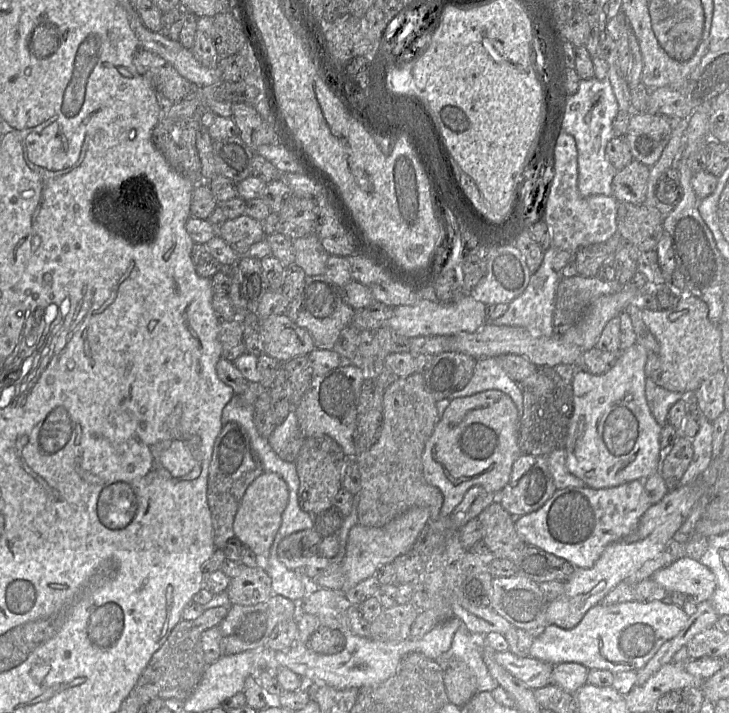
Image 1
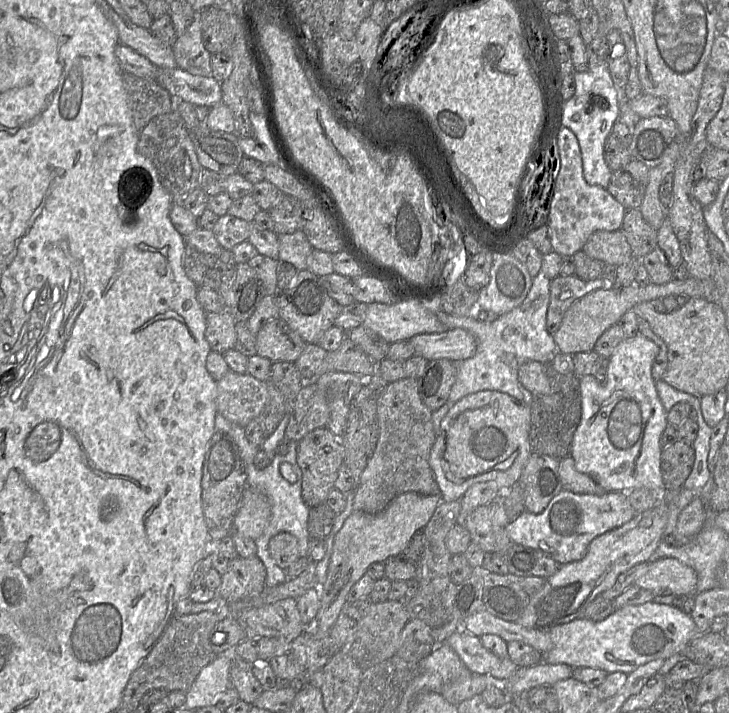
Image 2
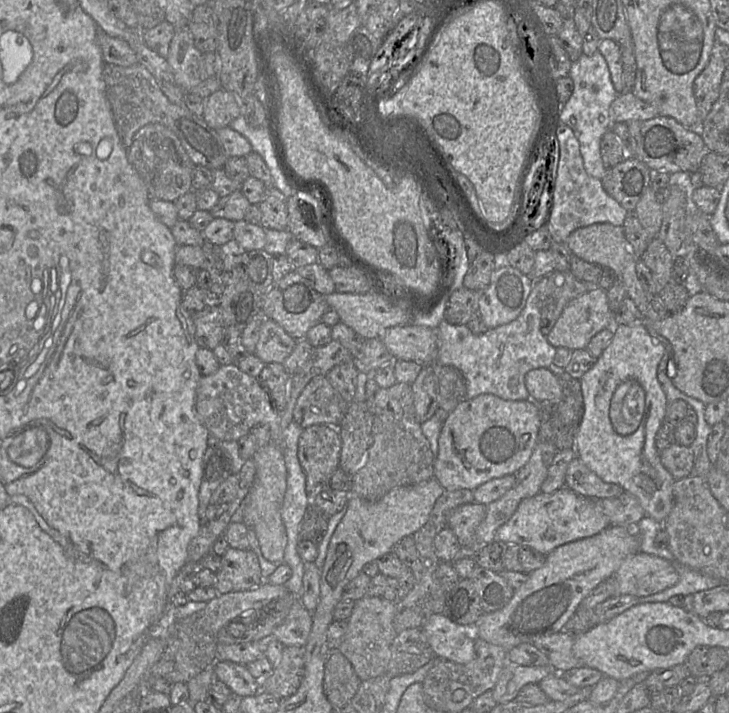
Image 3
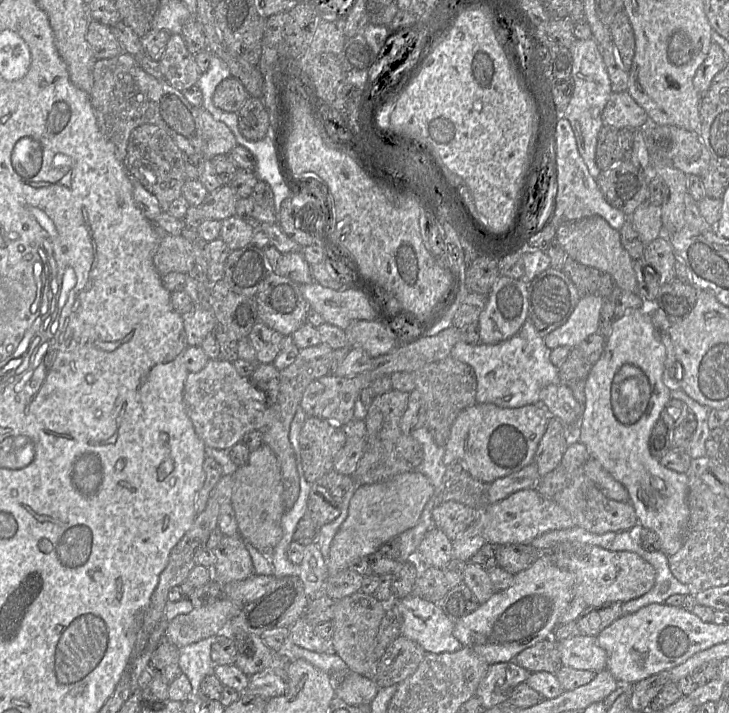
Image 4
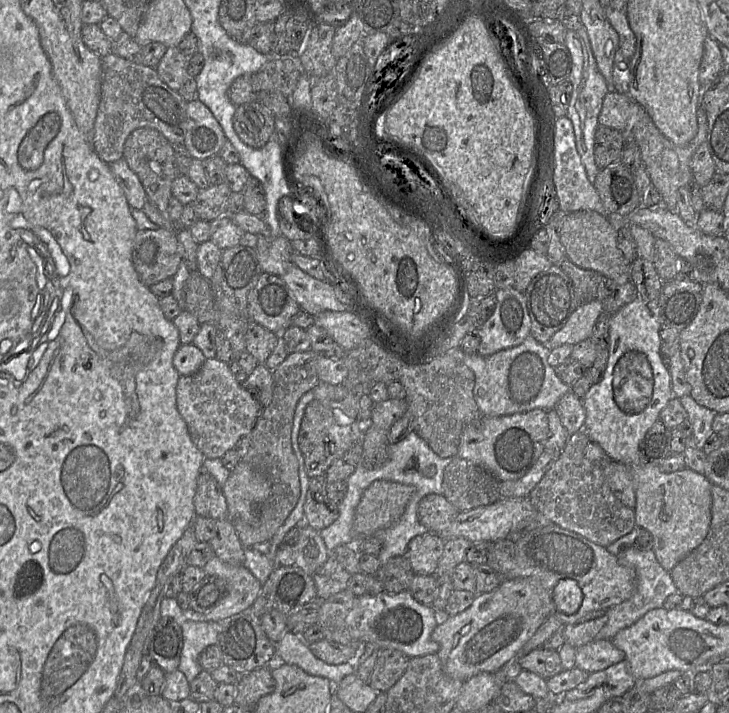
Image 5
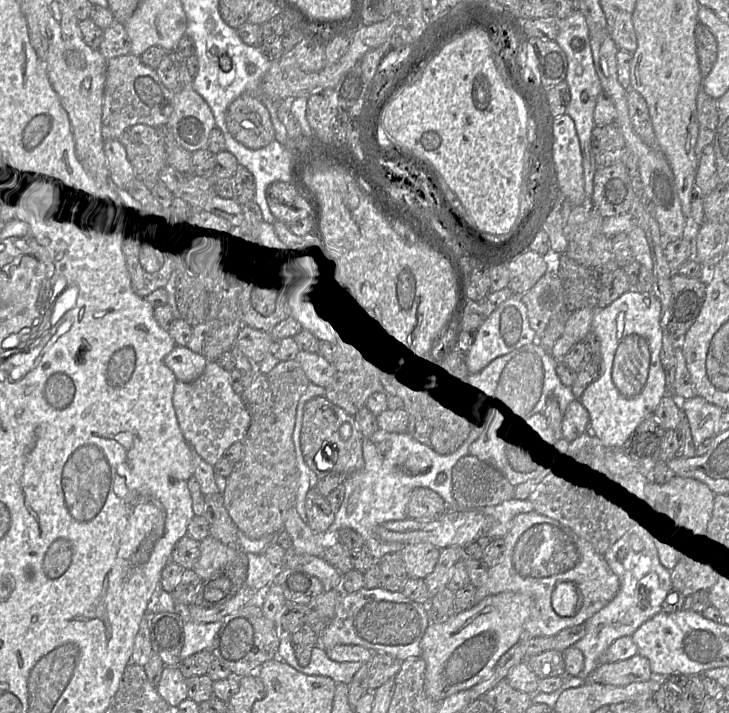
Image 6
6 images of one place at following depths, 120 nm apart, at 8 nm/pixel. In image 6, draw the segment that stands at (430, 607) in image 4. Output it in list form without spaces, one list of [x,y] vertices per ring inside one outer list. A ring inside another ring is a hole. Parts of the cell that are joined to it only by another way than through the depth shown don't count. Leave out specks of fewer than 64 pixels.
[[[381,587],[362,588],[353,593],[341,593],[336,606],[335,615],[329,626],[318,634],[318,646],[331,649],[337,645],[360,645],[374,653],[386,653],[400,661],[421,657],[421,640],[429,625],[427,606],[407,598],[401,591],[391,592]]]

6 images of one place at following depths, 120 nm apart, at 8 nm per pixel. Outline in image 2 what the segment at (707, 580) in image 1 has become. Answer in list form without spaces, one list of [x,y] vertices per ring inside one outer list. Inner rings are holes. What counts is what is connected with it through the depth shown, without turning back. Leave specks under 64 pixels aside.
[[[653,558],[647,570],[637,577],[634,585],[653,593],[654,596],[695,596],[697,574],[676,558]]]

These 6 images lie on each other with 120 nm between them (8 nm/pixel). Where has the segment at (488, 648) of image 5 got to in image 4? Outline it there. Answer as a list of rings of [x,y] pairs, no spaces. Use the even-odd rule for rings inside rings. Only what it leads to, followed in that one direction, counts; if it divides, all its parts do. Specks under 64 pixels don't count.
[[[544,552],[529,568],[514,575],[514,582],[508,589],[495,593],[478,609],[456,621],[453,634],[463,647],[473,650],[489,665],[514,661],[515,657],[526,648],[551,638],[560,616],[573,599],[574,584],[574,575],[558,567],[550,552]]]

